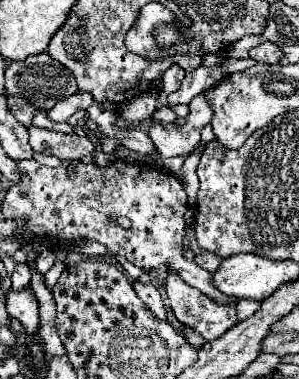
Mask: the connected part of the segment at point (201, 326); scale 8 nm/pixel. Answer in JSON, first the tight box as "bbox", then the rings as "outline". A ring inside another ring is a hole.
{"bbox":[166,269,238,341],"outline":[[[172,269],[166,271],[166,281],[168,305],[174,317],[184,327],[194,329],[194,333],[198,333],[206,341],[224,335],[238,323],[236,309],[232,305],[218,305],[198,289],[186,285],[182,277],[178,277],[178,273],[174,273]]]}

